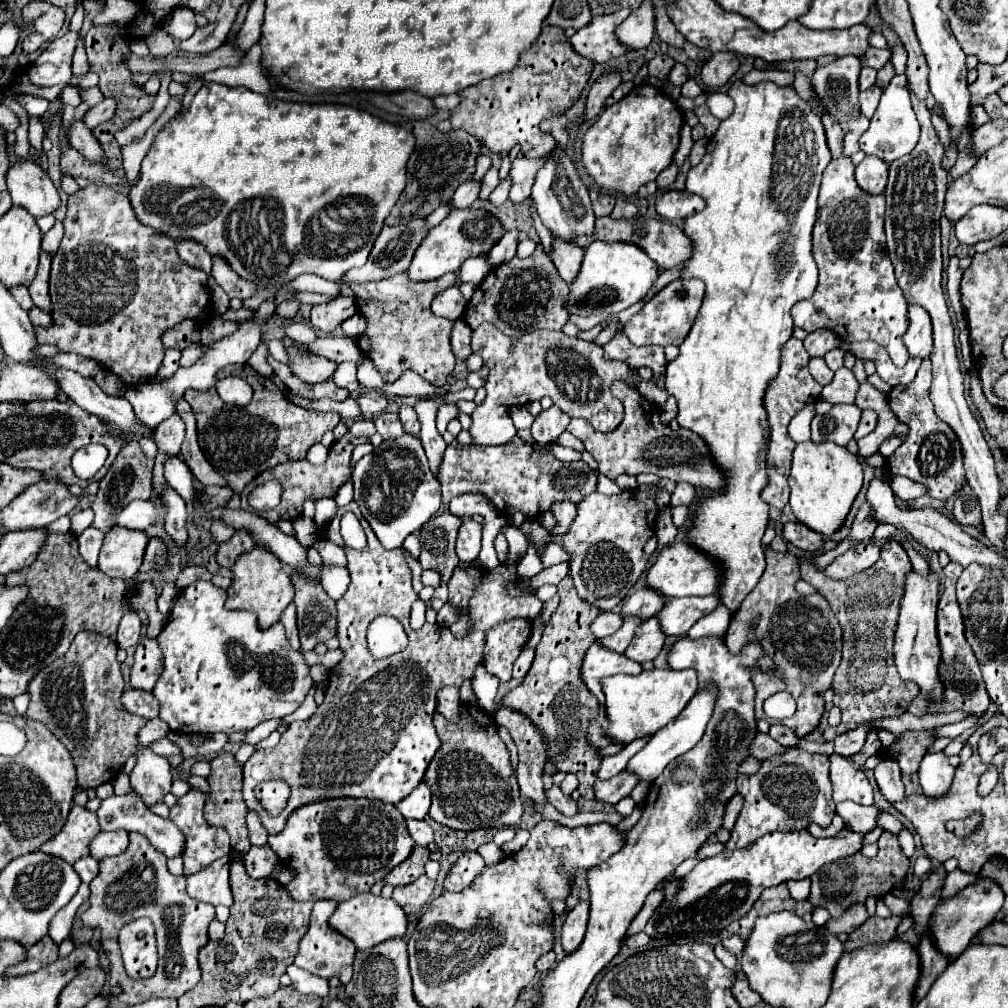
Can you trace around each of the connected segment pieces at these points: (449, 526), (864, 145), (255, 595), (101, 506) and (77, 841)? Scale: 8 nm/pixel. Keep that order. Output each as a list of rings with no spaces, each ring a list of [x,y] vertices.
[[[443,511],[441,515],[429,519],[429,523],[425,523],[419,531],[419,563],[423,569],[439,571],[443,585],[451,579],[451,573],[459,563],[459,557],[455,553],[455,539],[461,523],[463,521],[457,515],[453,515],[451,511]]]
[[[895,75],[891,79],[891,83],[883,89],[879,107],[871,119],[869,129],[859,137],[859,147],[865,155],[877,155],[881,157],[885,163],[893,163],[895,159],[907,155],[913,151],[913,147],[917,145],[919,139],[919,121],[915,117],[915,111],[911,107],[911,99],[909,99],[909,91],[905,89],[907,79],[905,75]]]
[[[255,547],[253,551],[239,555],[235,565],[231,567],[231,573],[233,577],[227,589],[225,607],[257,613],[261,629],[269,629],[273,623],[277,623],[281,611],[293,601],[293,585],[289,583],[289,575],[285,573],[281,561],[263,547]]]
[[[127,443],[117,459],[113,461],[113,465],[109,467],[107,475],[99,481],[99,491],[97,491],[97,497],[93,501],[93,511],[95,511],[95,521],[93,521],[93,527],[101,529],[101,531],[109,531],[109,515],[113,515],[113,511],[121,511],[121,507],[129,505],[131,501],[135,499],[151,499],[151,471],[153,471],[153,459],[149,459],[139,443]]]
[[[73,805],[65,821],[65,827],[35,851],[57,855],[73,865],[77,859],[89,855],[89,843],[95,835],[97,835],[97,815],[87,811],[85,807]]]

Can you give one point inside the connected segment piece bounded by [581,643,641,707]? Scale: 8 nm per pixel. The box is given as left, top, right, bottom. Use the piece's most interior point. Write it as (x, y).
(598, 663)

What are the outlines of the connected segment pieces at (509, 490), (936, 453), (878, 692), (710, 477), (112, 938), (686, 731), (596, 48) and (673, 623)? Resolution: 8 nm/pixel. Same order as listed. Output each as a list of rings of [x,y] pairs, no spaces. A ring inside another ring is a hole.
[[[515,435],[509,443],[497,447],[461,445],[455,439],[451,445],[447,445],[439,483],[443,505],[449,505],[455,495],[479,493],[485,495],[495,509],[507,517],[521,511],[525,517],[537,519],[559,499],[571,499],[579,503],[585,495],[593,493],[597,485],[597,473],[591,471],[583,461],[561,463],[553,457],[553,453],[541,453],[541,449],[533,449],[531,443]]]
[[[925,359],[909,387],[893,387],[889,393],[889,407],[893,415],[909,427],[907,439],[903,441],[905,451],[889,455],[885,459],[885,471],[889,475],[903,475],[911,481],[923,483],[931,489],[931,497],[935,499],[951,499],[957,493],[957,487],[965,481],[965,469],[961,459],[961,445],[957,443],[957,437],[949,429],[947,423],[941,423],[933,411],[933,403],[929,399],[929,385],[931,385],[931,367],[929,359]]]
[[[895,539],[887,541],[889,543],[883,543],[881,547],[879,561],[873,567],[851,575],[849,579],[829,579],[827,573],[823,569],[817,569],[809,559],[799,559],[801,579],[813,585],[829,601],[843,629],[843,659],[833,679],[833,705],[841,709],[843,717],[837,727],[827,727],[823,731],[823,739],[831,739],[849,729],[855,729],[861,721],[867,719],[901,715],[919,695],[917,683],[903,681],[893,661],[897,607],[905,585],[905,571],[909,571],[911,561],[905,549]]]
[[[617,383],[617,387],[613,387],[613,393],[625,403],[625,419],[621,427],[617,427],[617,431],[601,435],[599,431],[593,431],[593,427],[585,419],[571,419],[571,423],[567,425],[567,431],[583,441],[585,449],[597,459],[599,473],[609,479],[615,479],[623,473],[653,473],[675,483],[687,481],[709,491],[721,489],[725,477],[717,471],[717,467],[713,467],[713,461],[709,459],[709,447],[705,447],[705,441],[701,437],[685,429],[673,431],[671,427],[665,427],[659,419],[659,411],[653,411],[651,403],[645,401],[637,389],[629,391],[625,383]]]
[[[131,833],[131,841],[129,847],[117,855],[117,857],[107,857],[99,861],[99,873],[97,877],[91,881],[91,907],[81,915],[81,921],[85,925],[91,927],[99,927],[101,929],[101,947],[105,951],[105,955],[109,957],[109,979],[113,987],[119,987],[117,999],[125,1005],[139,1005],[151,997],[175,997],[179,999],[185,991],[189,991],[193,985],[197,985],[201,981],[201,969],[199,969],[199,949],[209,941],[207,937],[207,927],[209,923],[215,919],[215,907],[213,905],[205,905],[199,903],[195,899],[191,899],[185,891],[185,877],[175,877],[167,871],[167,859],[165,855],[161,855],[161,851],[157,851],[149,839],[145,839],[141,833]],[[139,917],[149,917],[155,925],[157,931],[157,945],[159,945],[159,967],[157,973],[151,979],[129,979],[125,975],[125,969],[121,967],[121,953],[117,947],[117,931]]]
[[[713,687],[707,689],[707,691],[701,691],[699,695],[695,695],[695,697],[689,701],[689,705],[681,711],[681,715],[679,715],[673,723],[669,723],[669,725],[665,725],[661,731],[657,731],[657,735],[653,735],[653,737],[647,741],[647,745],[645,745],[635,757],[629,759],[625,771],[635,773],[635,775],[639,777],[639,781],[651,783],[653,779],[657,779],[657,777],[663,773],[663,769],[665,769],[673,759],[677,759],[679,755],[687,753],[689,749],[693,749],[693,747],[699,743],[699,739],[701,739],[701,735],[703,735],[703,731],[705,731],[705,727],[707,727],[709,715],[711,715],[711,711],[713,711],[713,703],[715,703],[715,689],[713,689]]]
[[[621,9],[613,15],[595,15],[589,25],[569,37],[571,47],[581,57],[587,57],[595,63],[607,63],[613,57],[625,55],[627,51],[621,49],[621,43],[617,45],[617,37],[613,31],[627,19],[629,13],[629,9]]]
[[[715,595],[705,597],[685,597],[685,599],[665,599],[661,611],[657,613],[661,631],[667,637],[685,637],[693,623],[719,605]]]

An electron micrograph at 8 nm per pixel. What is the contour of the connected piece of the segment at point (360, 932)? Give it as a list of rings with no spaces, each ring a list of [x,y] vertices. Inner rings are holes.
[[[361,893],[361,895],[353,895],[353,899],[337,905],[335,913],[329,917],[329,927],[339,931],[341,935],[345,935],[347,939],[351,939],[357,949],[365,951],[387,939],[403,939],[405,931],[407,931],[407,917],[401,911],[401,907],[397,907],[397,903],[393,903],[393,899],[383,899],[381,895],[375,897],[371,893]]]

